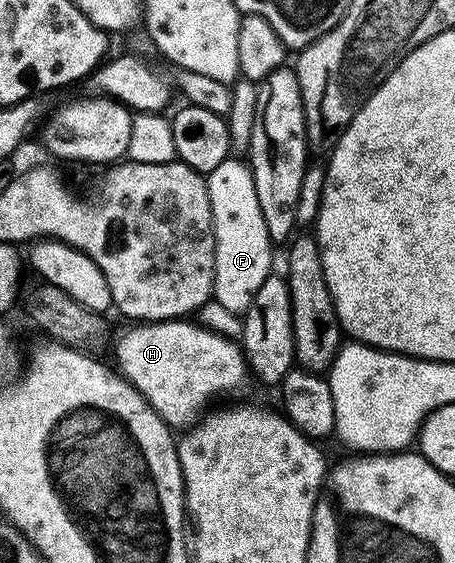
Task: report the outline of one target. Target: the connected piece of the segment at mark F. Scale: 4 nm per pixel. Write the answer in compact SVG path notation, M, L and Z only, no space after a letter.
M229 157L206 178L215 230L213 298L231 312L241 314L251 305L256 291L272 273L272 242L260 211L252 172L243 160L240 162Z

